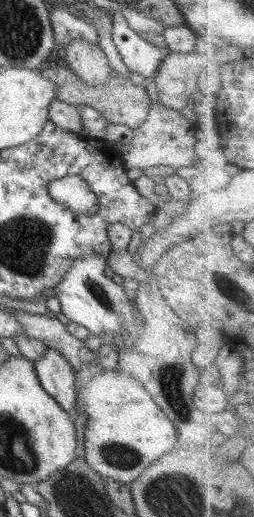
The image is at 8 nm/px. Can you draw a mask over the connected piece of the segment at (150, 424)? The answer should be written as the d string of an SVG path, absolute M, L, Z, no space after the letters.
M98 361L76 372L77 416L85 413L84 459L103 479L129 484L138 479L154 461L166 456L176 445L178 433L172 421L152 400L140 381L118 368L104 370Z

